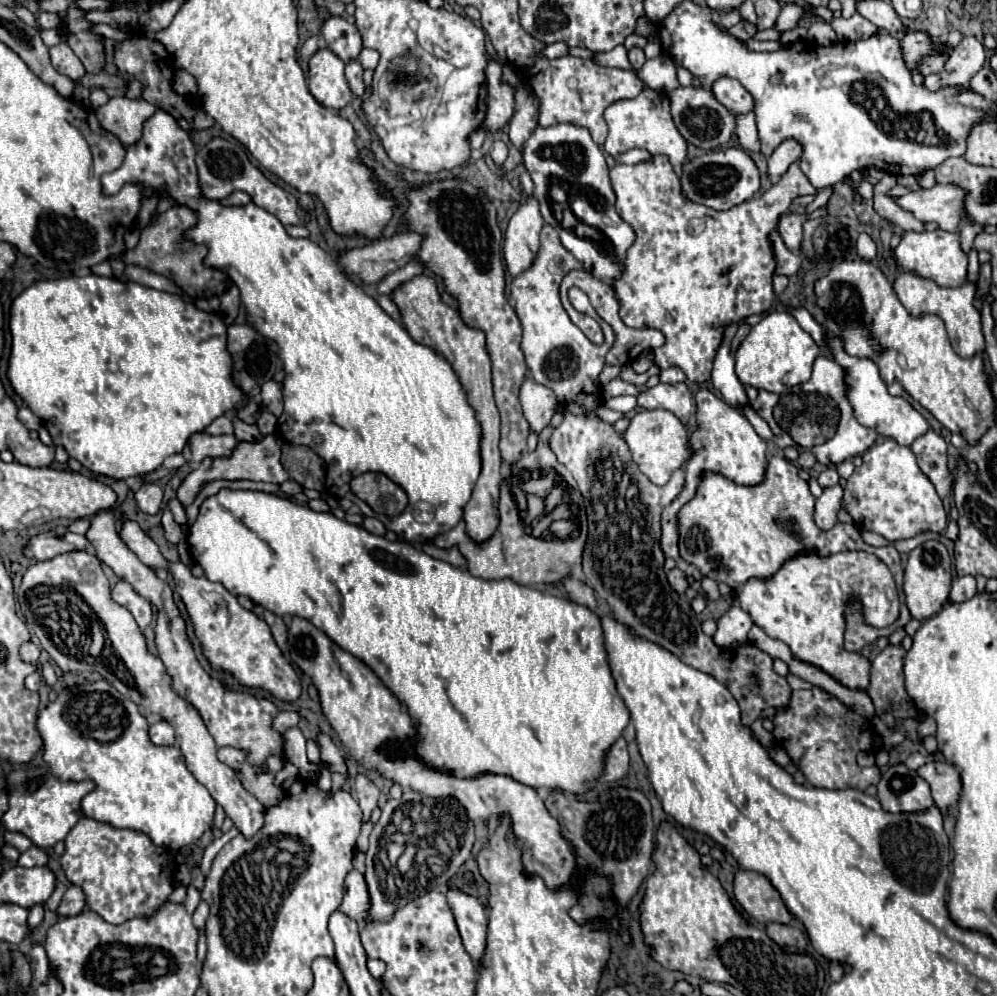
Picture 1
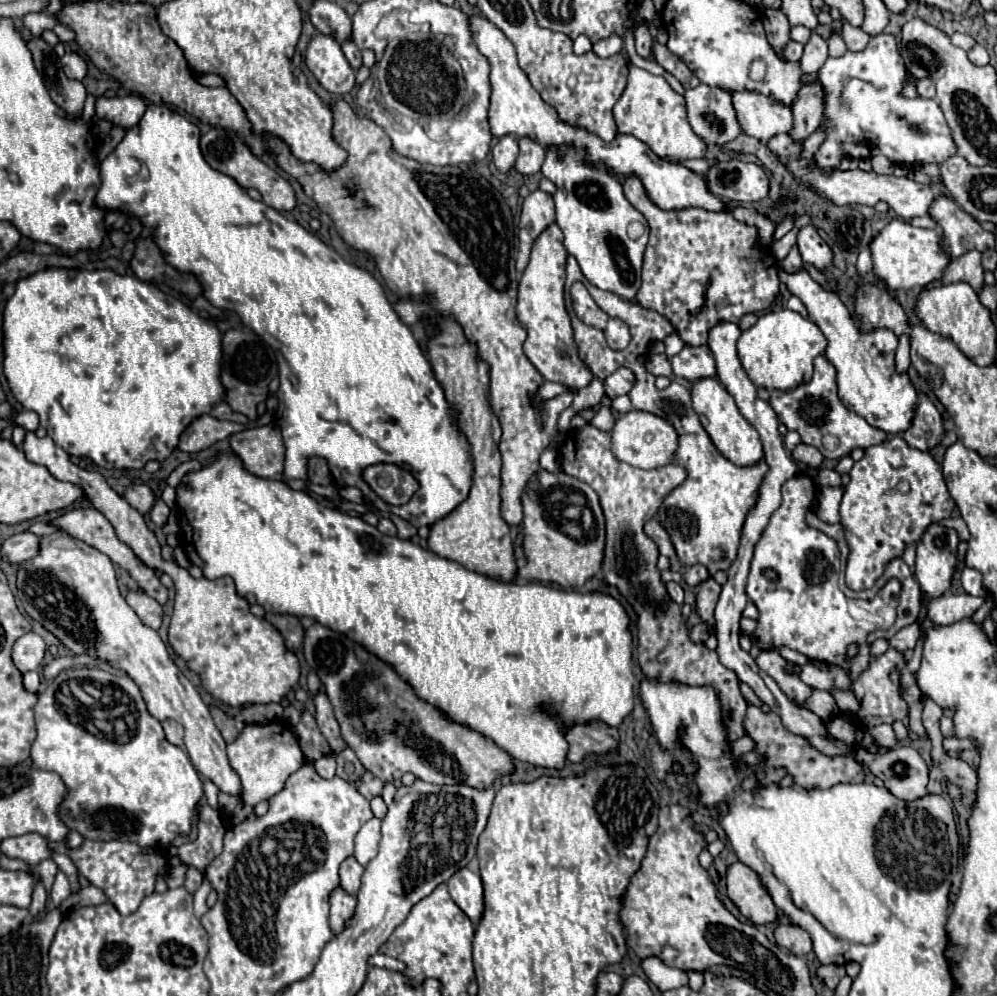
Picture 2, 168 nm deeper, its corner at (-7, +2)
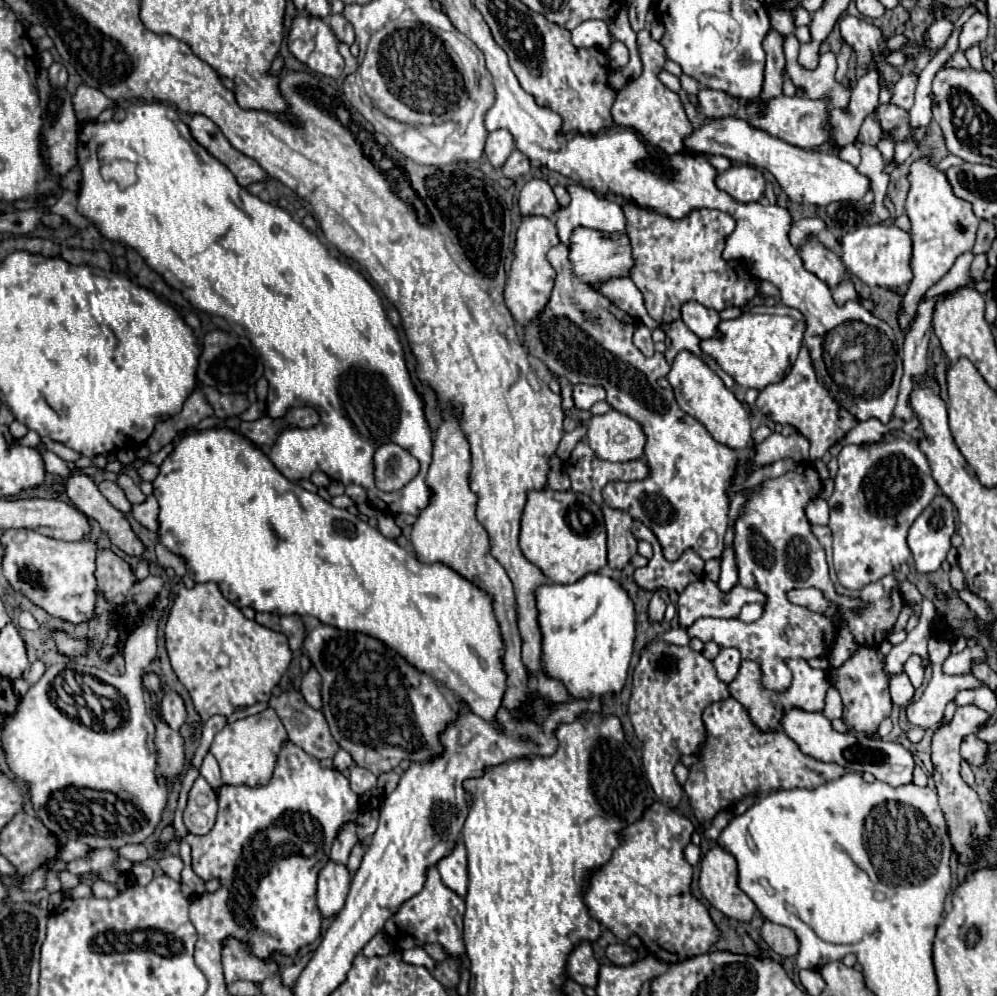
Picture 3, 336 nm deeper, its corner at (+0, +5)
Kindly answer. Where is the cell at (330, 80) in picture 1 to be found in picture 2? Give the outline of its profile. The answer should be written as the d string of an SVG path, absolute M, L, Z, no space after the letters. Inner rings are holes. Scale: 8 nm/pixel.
M314 37L306 49L306 65L326 91L346 95L354 89L356 71L350 67L340 43L334 37Z

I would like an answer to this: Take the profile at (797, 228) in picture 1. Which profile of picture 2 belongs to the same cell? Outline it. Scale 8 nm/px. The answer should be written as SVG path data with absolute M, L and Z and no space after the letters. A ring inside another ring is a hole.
M806 225L798 231L796 237L796 245L802 253L802 259L810 265L814 265L816 269L824 269L832 263L832 251L830 247L822 241L822 237L818 235L818 231L812 225Z

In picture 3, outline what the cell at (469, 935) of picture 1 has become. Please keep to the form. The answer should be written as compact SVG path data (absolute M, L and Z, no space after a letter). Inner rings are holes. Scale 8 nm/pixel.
M461 840L455 844L449 856L437 862L437 870L445 886L455 890L459 896L467 894L467 854L465 854L465 846Z

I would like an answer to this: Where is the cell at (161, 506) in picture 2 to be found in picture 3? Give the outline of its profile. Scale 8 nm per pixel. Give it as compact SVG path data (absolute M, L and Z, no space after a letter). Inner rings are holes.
M119 474L117 486L125 492L125 496L127 496L129 502L143 502L145 500L145 494L139 490L139 486L127 474Z

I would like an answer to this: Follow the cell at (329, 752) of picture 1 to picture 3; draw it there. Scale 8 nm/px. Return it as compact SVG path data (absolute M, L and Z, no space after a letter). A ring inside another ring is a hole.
M313 666L303 674L301 694L307 704L311 704L313 708L321 708L321 676Z

